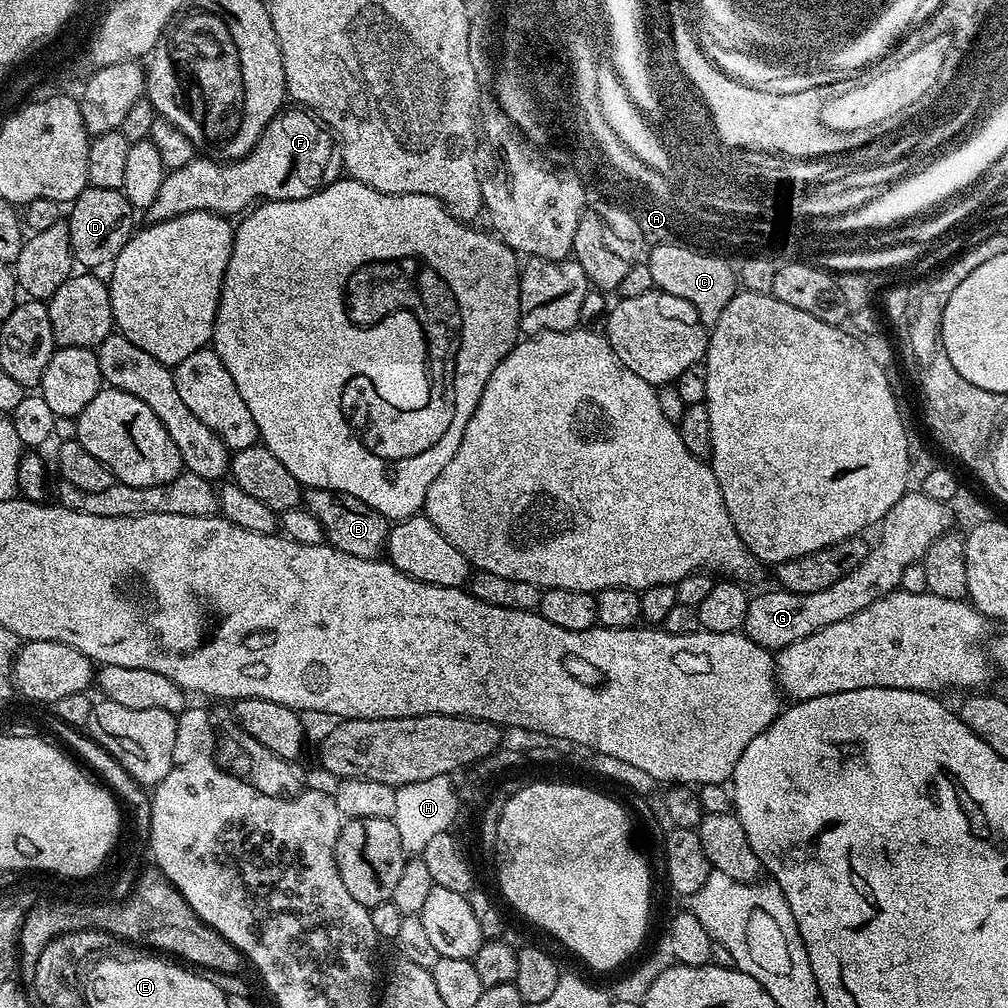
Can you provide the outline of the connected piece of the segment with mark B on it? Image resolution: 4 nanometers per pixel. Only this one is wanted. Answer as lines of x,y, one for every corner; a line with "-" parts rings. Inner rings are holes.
309,488
303,493
302,504
310,514
314,514
314,518
318,518
325,541
333,548
342,550
342,554
375,560
385,551
390,522
374,510
374,506
366,506
362,498
354,498
354,494
345,492
332,492
328,488

